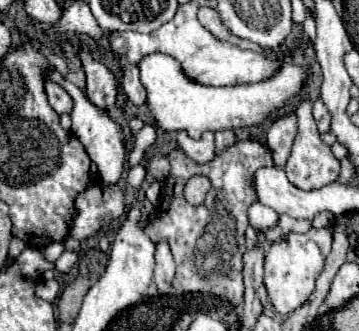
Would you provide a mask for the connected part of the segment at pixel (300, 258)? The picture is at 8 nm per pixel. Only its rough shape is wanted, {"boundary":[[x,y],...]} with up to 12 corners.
{"boundary":[[330,229],[292,233],[266,253],[270,303],[308,301],[332,249]]}

